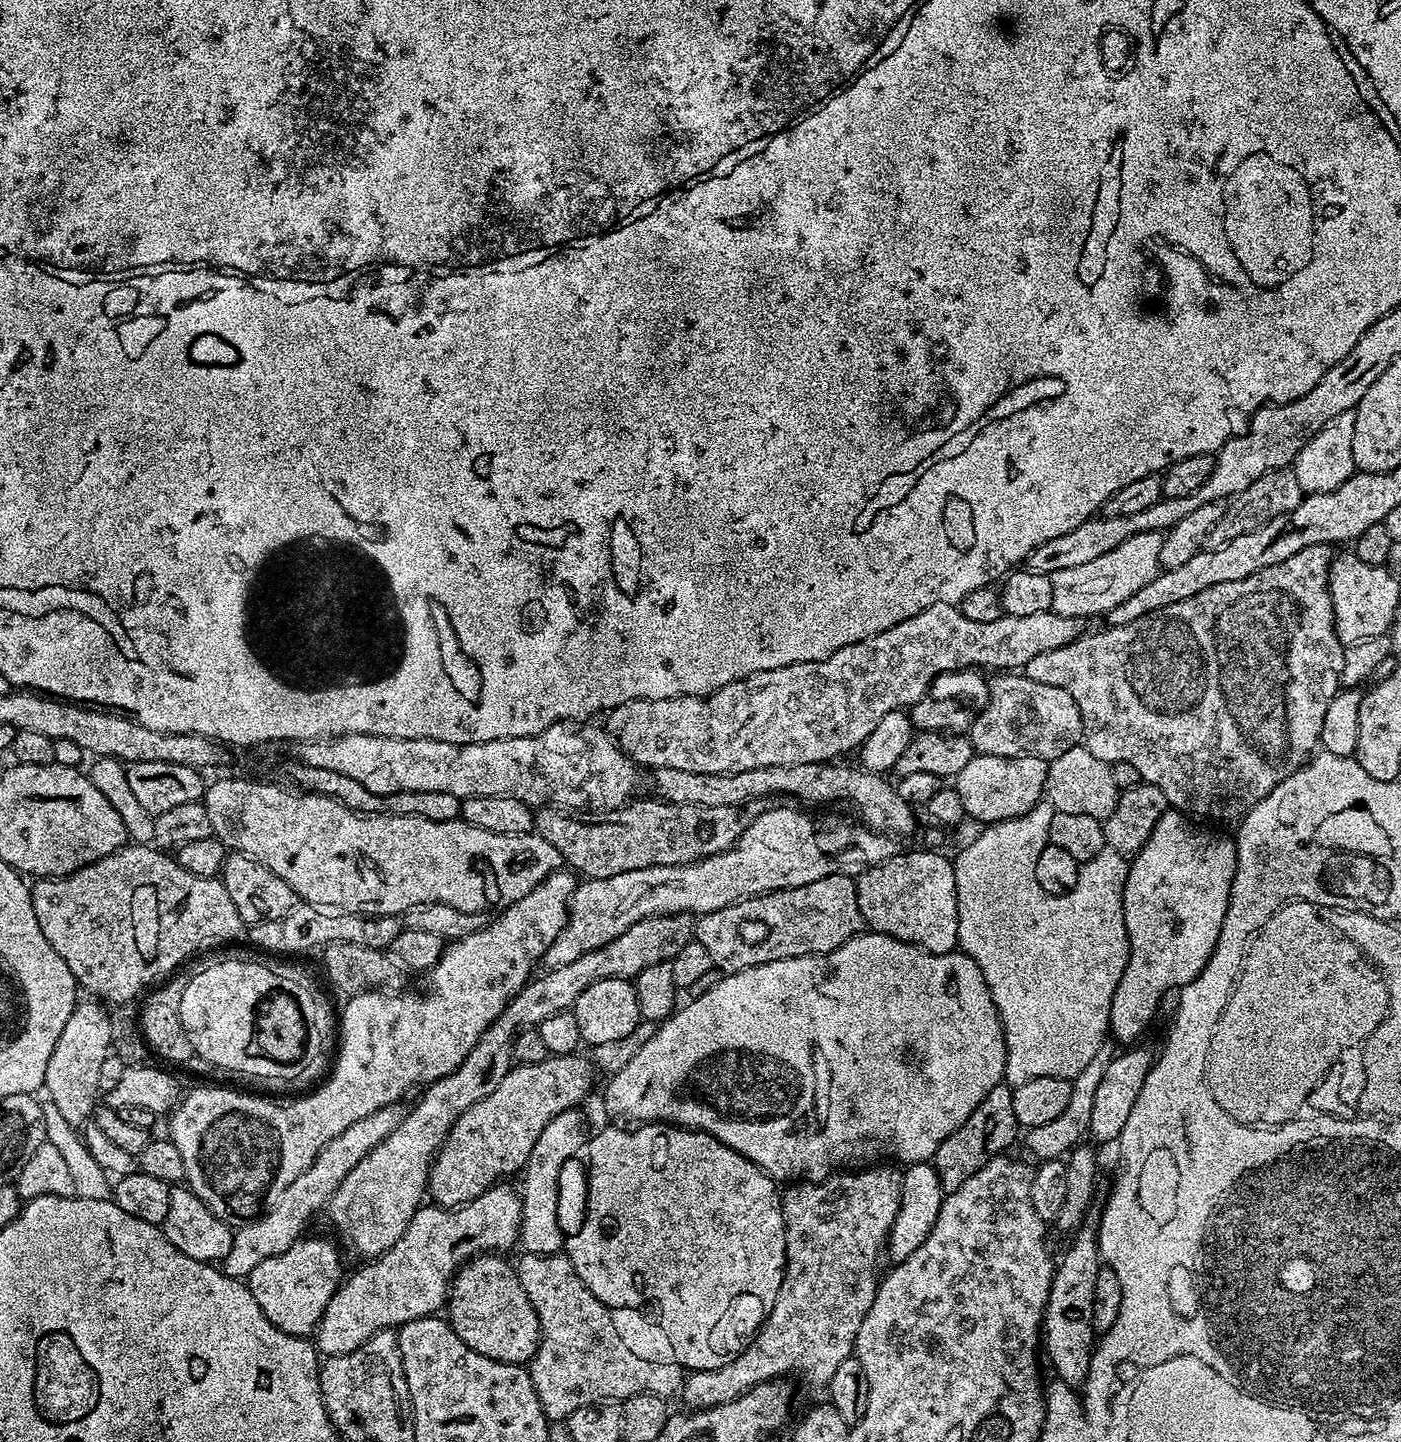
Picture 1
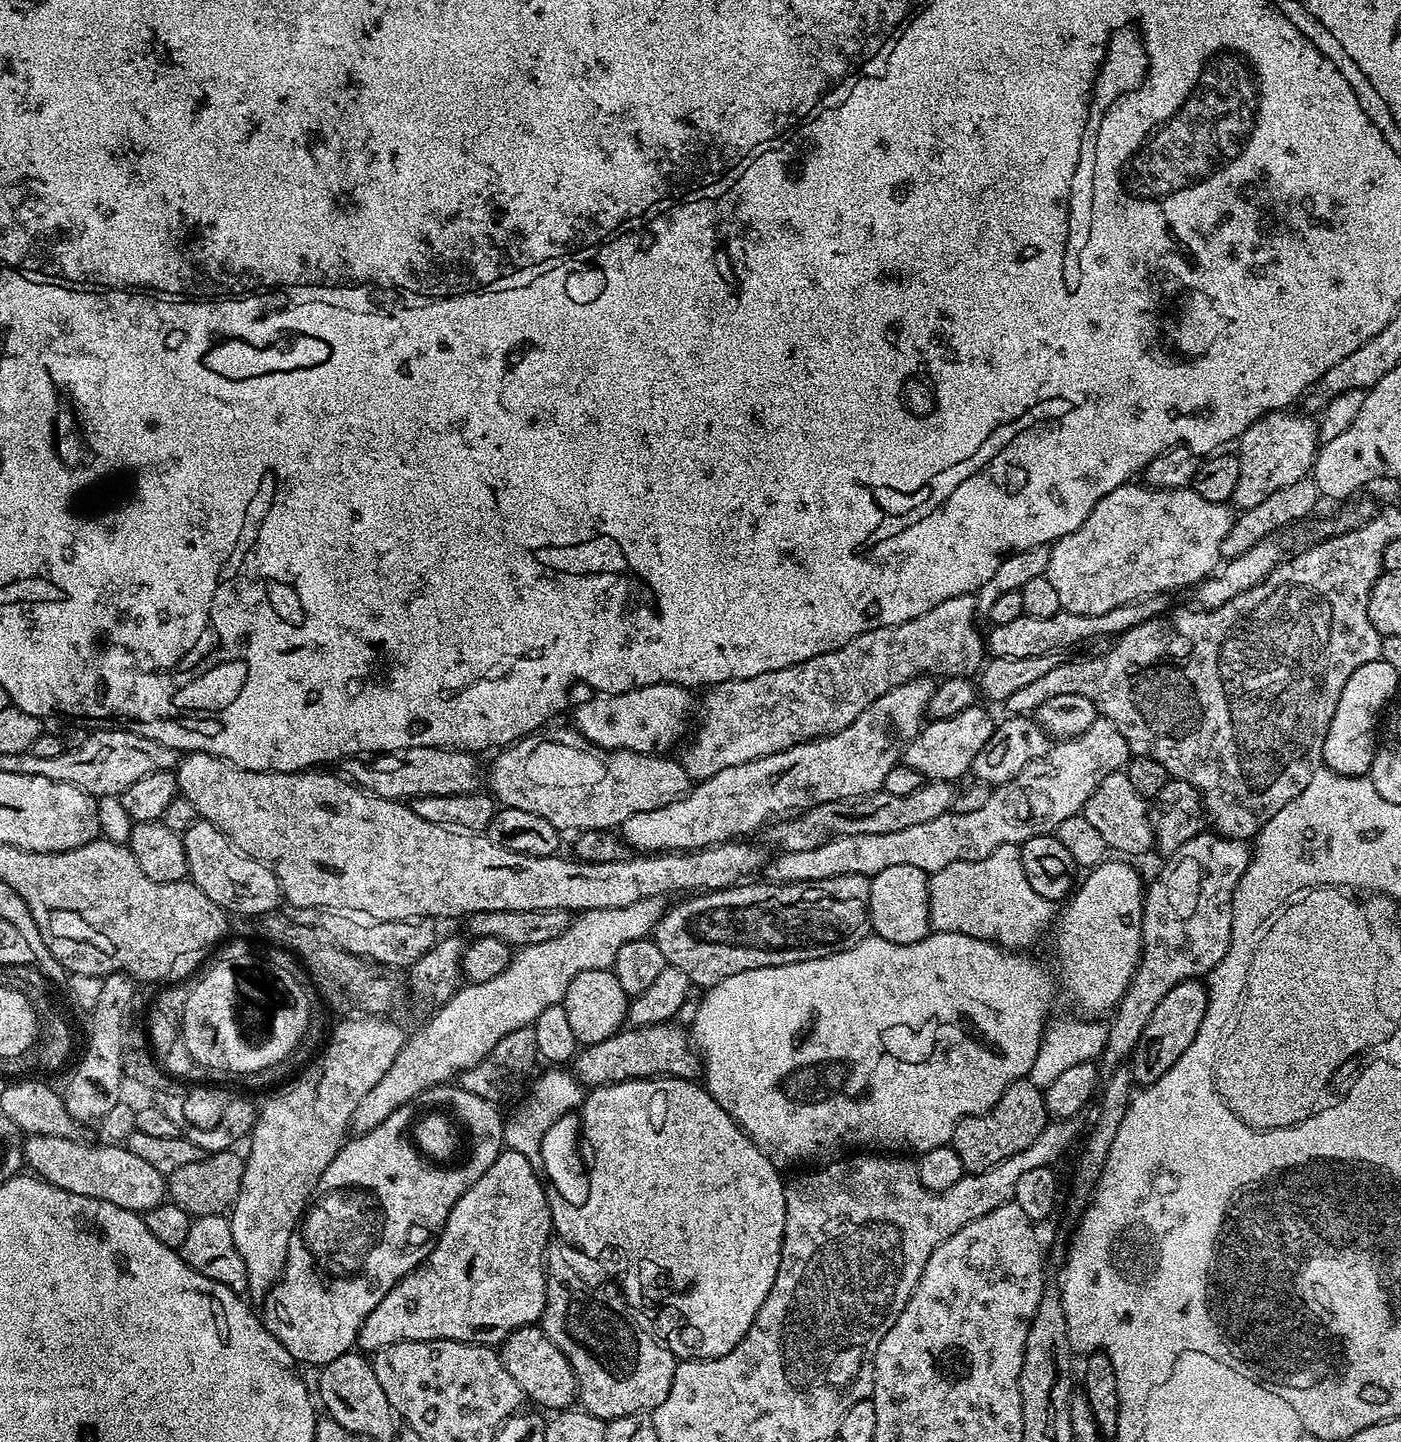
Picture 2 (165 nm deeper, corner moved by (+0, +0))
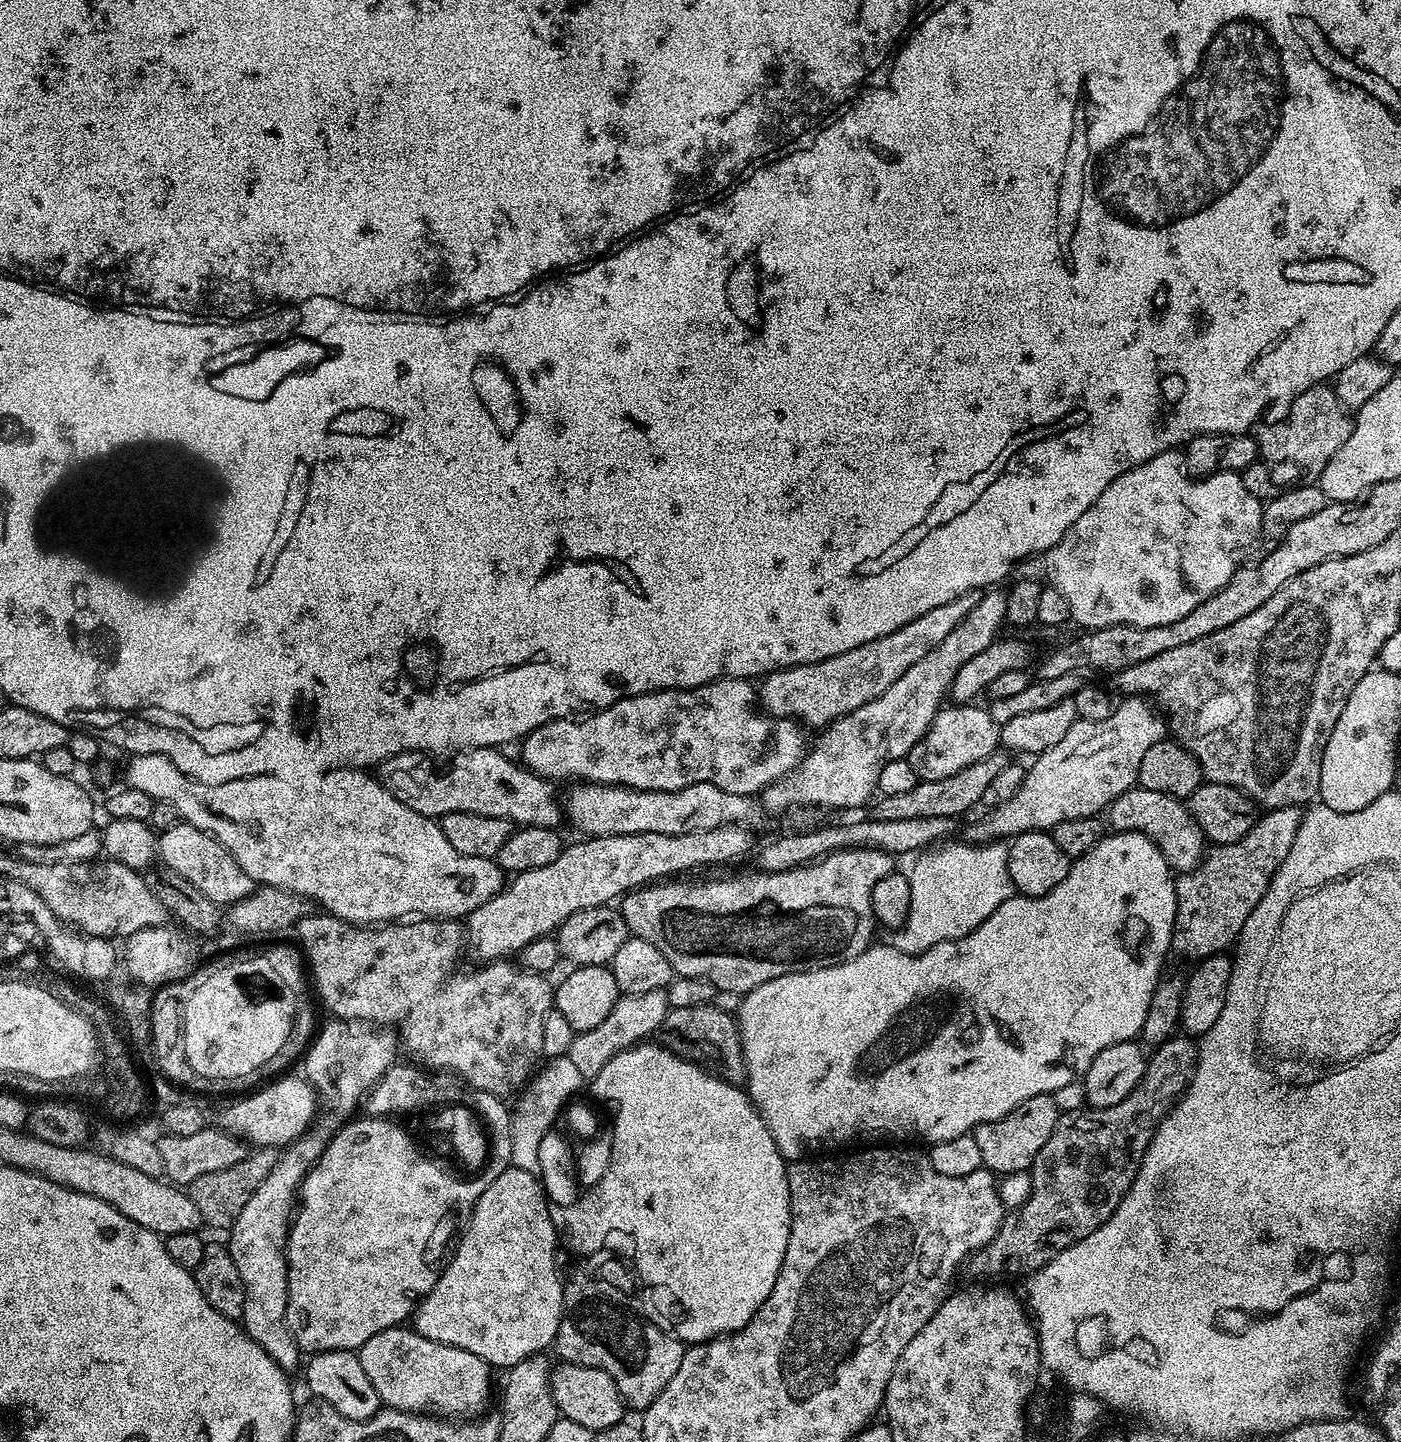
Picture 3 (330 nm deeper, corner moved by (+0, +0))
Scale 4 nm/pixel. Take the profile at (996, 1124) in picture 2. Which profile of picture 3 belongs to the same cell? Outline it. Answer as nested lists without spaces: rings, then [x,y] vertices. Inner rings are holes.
[[[1052,1094],[1026,1098],[1022,1106],[1010,1110],[1002,1118],[994,1122],[979,1124],[974,1129],[974,1135],[978,1142],[978,1150],[982,1153],[984,1167],[993,1174],[1007,1174],[1009,1172],[1027,1172],[1032,1167],[1038,1150],[1050,1134],[1054,1134],[1054,1126],[1058,1122],[1061,1109],[1056,1108],[1057,1097]]]

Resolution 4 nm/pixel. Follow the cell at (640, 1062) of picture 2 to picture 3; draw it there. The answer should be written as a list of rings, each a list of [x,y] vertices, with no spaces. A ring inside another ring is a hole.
[[[715,1003],[669,1010],[660,1027],[658,1040],[669,1052],[700,1065],[705,1072],[712,1073],[719,1080],[725,1080],[733,1086],[745,1083],[746,1068],[740,1041],[740,1025],[733,1013],[718,1010]]]

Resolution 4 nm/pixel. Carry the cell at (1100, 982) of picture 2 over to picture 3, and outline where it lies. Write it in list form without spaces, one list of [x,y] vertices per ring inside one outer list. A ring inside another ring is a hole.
[[[1113,831],[1111,834],[1105,834],[1086,854],[1075,857],[1069,863],[1066,878],[1062,878],[1062,882],[1058,882],[1058,886],[1054,886],[1054,890],[1050,890],[1045,896],[1012,895],[1009,900],[1002,902],[1002,906],[998,906],[998,910],[994,910],[994,914],[990,914],[990,918],[986,918],[986,922],[982,922],[982,926],[978,926],[973,932],[962,938],[938,942],[938,946],[930,946],[930,950],[920,952],[916,956],[899,952],[897,948],[891,946],[885,946],[885,948],[870,946],[862,954],[858,954],[858,958],[853,960],[847,960],[829,968],[815,968],[809,972],[791,972],[782,978],[770,978],[770,982],[762,982],[762,986],[743,993],[738,1013],[738,1023],[740,1025],[740,1041],[744,1051],[748,1097],[752,1099],[753,1106],[759,1110],[761,1118],[766,1122],[766,1126],[778,1146],[778,1150],[784,1155],[785,1161],[788,1162],[795,1162],[809,1154],[823,1153],[820,1152],[823,1148],[836,1148],[839,1144],[850,1143],[851,1140],[868,1140],[871,1138],[872,1132],[881,1132],[884,1136],[893,1136],[896,1139],[893,1141],[896,1142],[925,1140],[925,1145],[928,1146],[938,1142],[950,1142],[950,1138],[967,1136],[979,1124],[994,1122],[998,1118],[1010,1114],[1010,1110],[1022,1106],[1022,1102],[1026,1102],[1026,1098],[1034,1098],[1045,1094],[1060,1094],[1063,1088],[1070,1087],[1075,1080],[1077,1083],[1078,1078],[1083,1077],[1085,1070],[1090,1066],[1090,1062],[1094,1062],[1094,1058],[1098,1058],[1098,1054],[1102,1050],[1106,1050],[1106,1046],[1114,1046],[1118,1042],[1136,1040],[1139,1037],[1142,1022],[1146,1022],[1146,1009],[1150,1007],[1150,998],[1154,998],[1154,986],[1158,986],[1161,975],[1165,971],[1164,959],[1170,956],[1175,921],[1176,881],[1172,869],[1168,866],[1167,858],[1162,854],[1162,850],[1158,850],[1158,846],[1154,846],[1154,842],[1150,838],[1146,838],[1141,832]]]

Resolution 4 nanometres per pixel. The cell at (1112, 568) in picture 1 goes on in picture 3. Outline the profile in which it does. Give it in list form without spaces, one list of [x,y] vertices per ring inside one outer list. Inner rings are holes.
[[[1180,450],[1163,452],[1154,458],[1150,458],[1146,463],[1140,464],[1134,470],[1114,478],[1102,494],[1098,494],[1096,501],[1066,530],[1066,534],[1056,545],[1043,553],[1044,572],[1048,575],[1047,583],[1054,590],[1060,591],[1066,597],[1066,603],[1070,606],[1070,614],[1075,623],[1081,624],[1081,629],[1095,630],[1098,628],[1109,628],[1115,624],[1129,624],[1139,628],[1149,628],[1150,626],[1166,626],[1170,622],[1178,622],[1178,618],[1186,618],[1186,614],[1193,612],[1206,598],[1210,598],[1218,590],[1222,590],[1232,580],[1232,575],[1236,573],[1237,568],[1241,567],[1245,559],[1244,551],[1251,546],[1255,540],[1261,539],[1260,527],[1262,526],[1262,514],[1264,513],[1264,504],[1262,500],[1250,494],[1243,485],[1243,478],[1238,472],[1215,472],[1209,476],[1193,478],[1188,475],[1184,462],[1184,453]]]

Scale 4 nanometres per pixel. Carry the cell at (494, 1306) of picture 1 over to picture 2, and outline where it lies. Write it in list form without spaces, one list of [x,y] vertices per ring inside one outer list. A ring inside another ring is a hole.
[[[539,1326],[516,1328],[499,1345],[498,1355],[502,1366],[510,1370],[510,1378],[522,1386],[525,1397],[534,1400],[541,1409],[550,1408],[552,1412],[569,1409],[576,1400],[578,1389],[576,1375],[562,1350],[550,1342],[550,1338]],[[572,1403],[572,1404],[571,1404]],[[544,1407],[544,1408],[543,1408]]]

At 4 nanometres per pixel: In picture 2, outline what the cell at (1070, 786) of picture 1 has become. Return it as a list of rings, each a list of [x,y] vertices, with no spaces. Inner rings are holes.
[[[1127,771],[1111,772],[1103,782],[1090,794],[1090,798],[1084,804],[1083,816],[1086,822],[1094,825],[1094,830],[1102,834],[1109,849],[1116,848],[1125,857],[1140,856],[1143,852],[1153,851],[1154,837],[1152,834],[1152,822],[1150,819],[1150,804],[1145,796],[1138,794],[1130,782]]]

